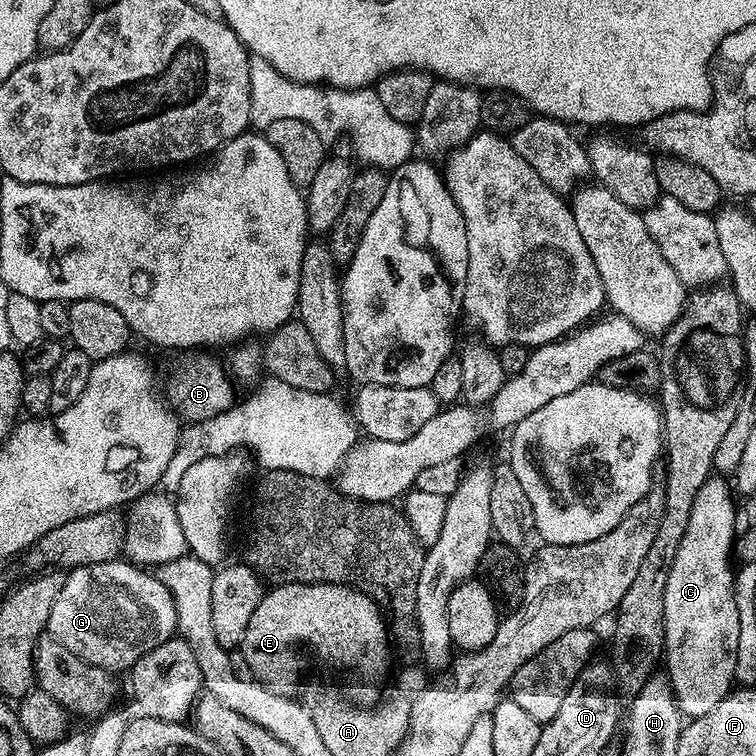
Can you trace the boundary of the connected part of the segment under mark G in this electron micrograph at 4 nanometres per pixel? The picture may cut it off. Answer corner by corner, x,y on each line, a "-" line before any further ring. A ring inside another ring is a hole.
124,558
71,569
65,575
58,598
54,598
54,610
50,610
47,635
53,636
62,642
66,650
78,654
78,658
94,666
109,670
131,669
138,658
154,650
154,646
162,646
162,642
173,639
178,632
176,607
170,590
155,575
146,572
149,571

